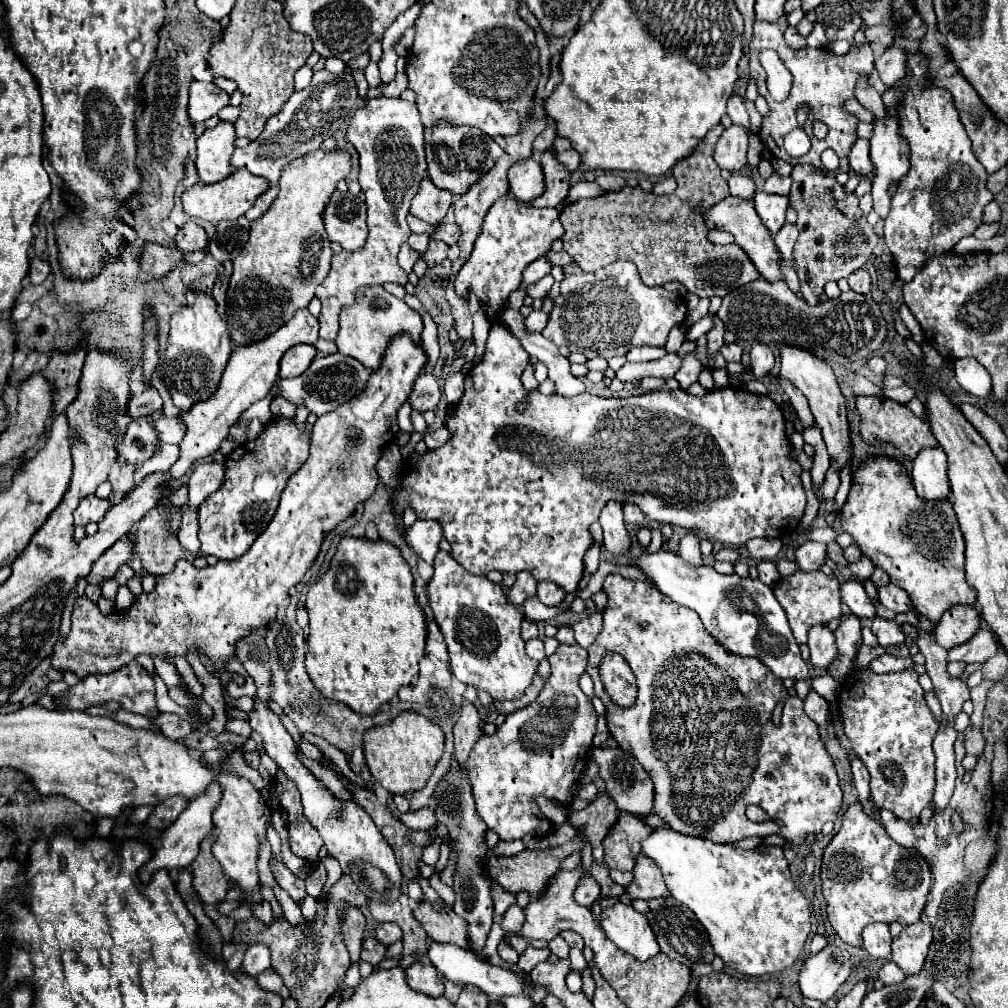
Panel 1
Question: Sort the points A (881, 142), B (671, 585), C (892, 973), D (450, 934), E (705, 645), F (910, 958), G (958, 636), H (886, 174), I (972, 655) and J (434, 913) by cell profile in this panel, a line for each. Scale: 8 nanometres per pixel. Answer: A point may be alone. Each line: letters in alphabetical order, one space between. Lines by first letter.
A H
B
C
D J
E
F
G
I

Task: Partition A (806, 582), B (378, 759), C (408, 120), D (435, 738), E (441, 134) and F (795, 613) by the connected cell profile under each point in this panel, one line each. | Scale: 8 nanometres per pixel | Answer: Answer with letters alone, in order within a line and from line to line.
A F
B D
C
E

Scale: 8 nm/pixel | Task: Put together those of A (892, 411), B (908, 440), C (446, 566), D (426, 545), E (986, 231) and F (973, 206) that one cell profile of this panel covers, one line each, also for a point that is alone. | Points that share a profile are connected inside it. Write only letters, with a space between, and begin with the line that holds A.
A B
C
D
E
F

